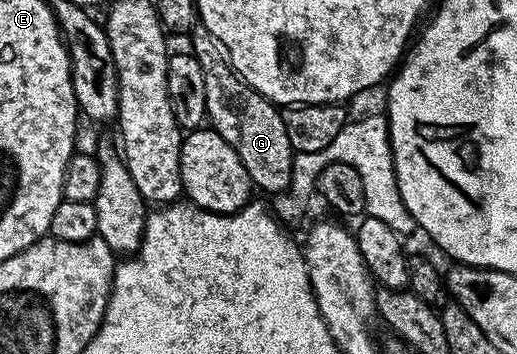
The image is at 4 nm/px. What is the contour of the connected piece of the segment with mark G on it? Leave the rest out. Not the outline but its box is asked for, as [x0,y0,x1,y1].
[189,24,294,196]

